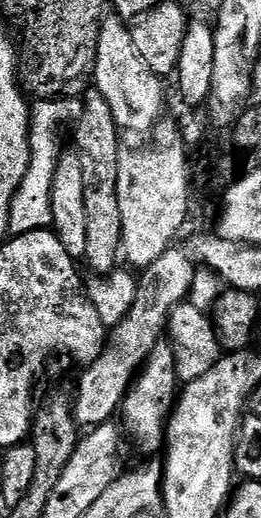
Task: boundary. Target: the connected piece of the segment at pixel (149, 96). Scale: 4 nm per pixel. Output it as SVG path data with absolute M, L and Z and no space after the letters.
M109 16L100 27L94 85L110 105L119 128L144 135L148 133L147 129L155 130L161 124L159 121L164 113L165 82L138 53L131 28L122 23L119 16L112 16Z

